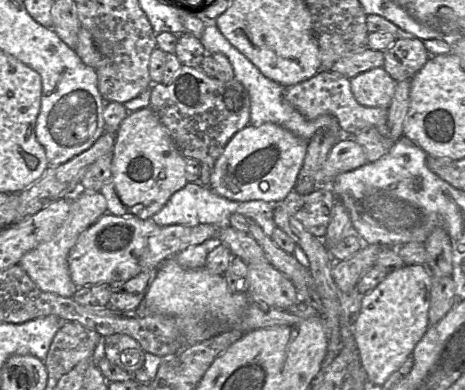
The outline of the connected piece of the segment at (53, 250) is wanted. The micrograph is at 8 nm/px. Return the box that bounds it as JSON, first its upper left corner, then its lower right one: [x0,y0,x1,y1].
[18,190,107,298]

